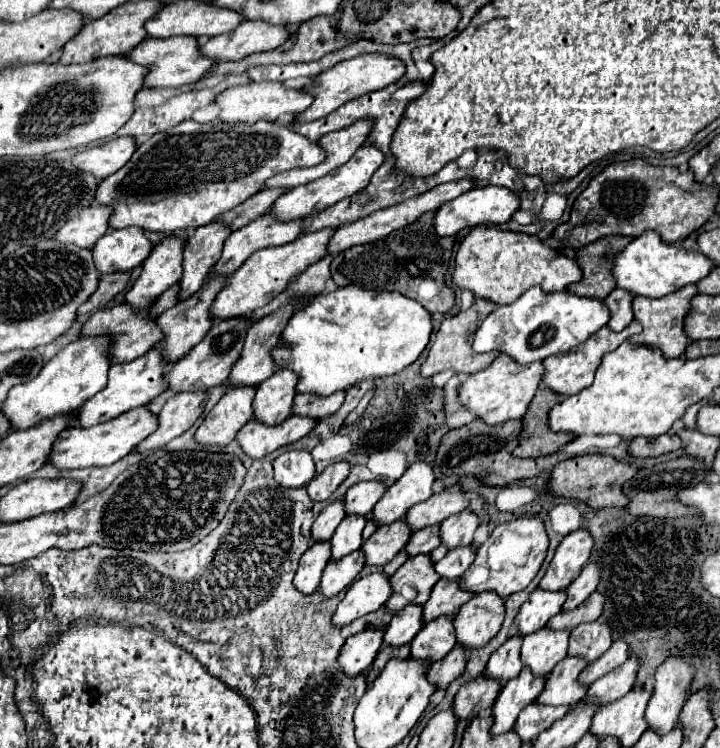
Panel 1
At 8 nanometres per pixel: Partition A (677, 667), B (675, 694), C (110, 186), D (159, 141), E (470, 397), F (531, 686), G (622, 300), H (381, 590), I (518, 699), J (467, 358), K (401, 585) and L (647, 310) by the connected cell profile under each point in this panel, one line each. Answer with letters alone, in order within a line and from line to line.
A B
C D
E
F I
G
H
J
K
L

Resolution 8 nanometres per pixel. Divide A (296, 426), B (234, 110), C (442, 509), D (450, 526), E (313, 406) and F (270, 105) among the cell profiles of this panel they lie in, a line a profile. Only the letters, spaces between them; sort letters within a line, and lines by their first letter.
A
B F
C
D
E

